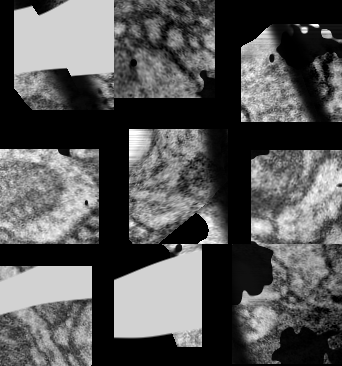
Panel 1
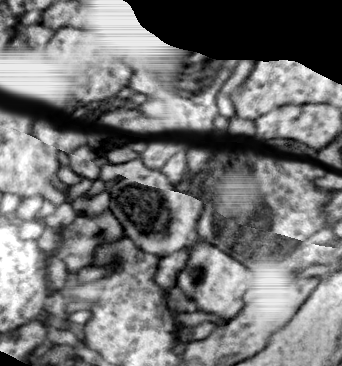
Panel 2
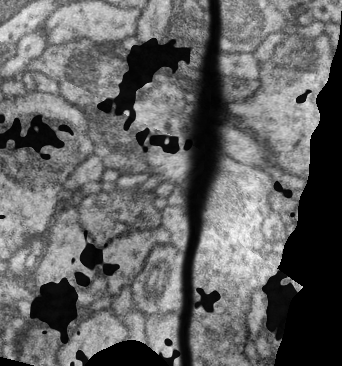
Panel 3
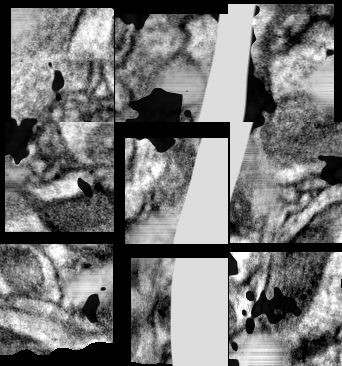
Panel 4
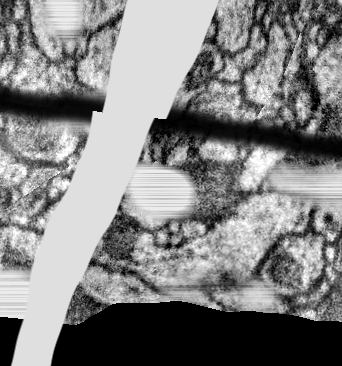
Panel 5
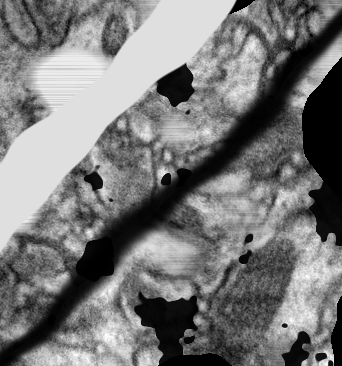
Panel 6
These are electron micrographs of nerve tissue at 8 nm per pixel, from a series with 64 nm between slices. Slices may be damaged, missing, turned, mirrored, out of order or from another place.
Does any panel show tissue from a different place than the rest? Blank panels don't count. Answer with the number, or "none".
2

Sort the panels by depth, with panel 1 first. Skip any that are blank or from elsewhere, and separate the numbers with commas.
1, 3, 4, 6, 5

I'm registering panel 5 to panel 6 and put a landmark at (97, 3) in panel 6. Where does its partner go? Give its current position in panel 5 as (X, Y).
(113, 11)

